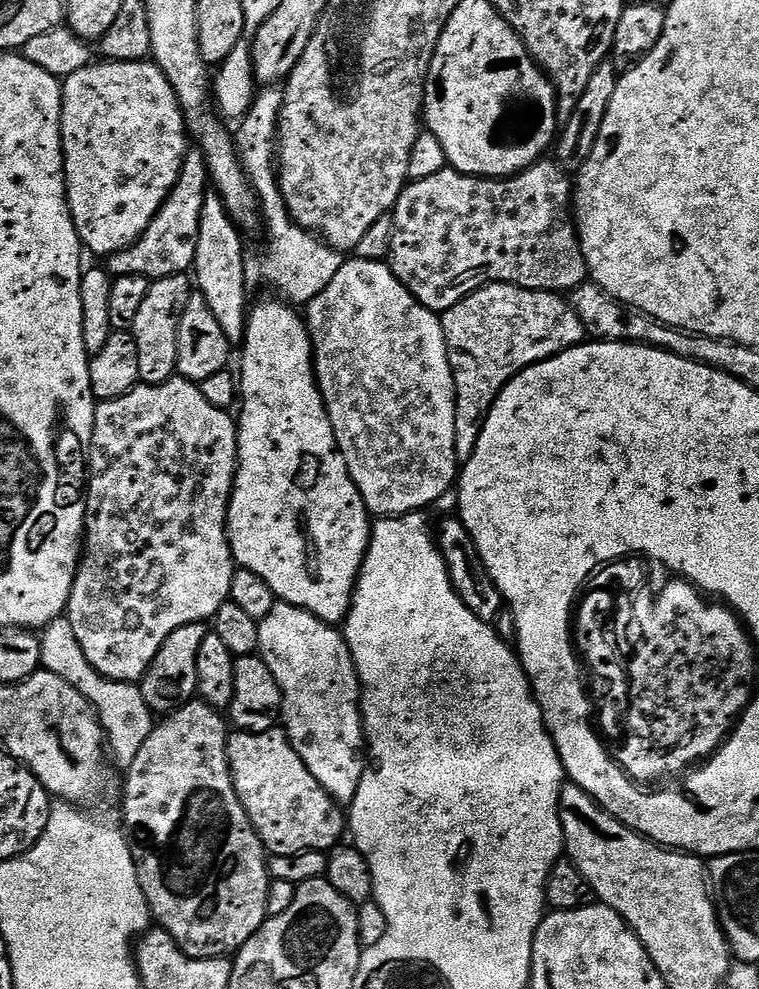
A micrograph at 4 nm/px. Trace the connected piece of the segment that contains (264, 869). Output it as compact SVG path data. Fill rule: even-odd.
M193 698L188 704L184 704L178 711L167 713L163 717L164 720L155 725L150 734L150 738L146 738L146 742L142 742L142 750L138 750L137 756L134 758L134 762L130 762L130 766L126 770L126 775L128 776L124 780L124 824L122 823L123 831L126 833L128 839L128 848L132 852L132 857L136 863L136 873L138 874L138 882L142 886L142 894L146 894L146 902L148 903L148 910L152 913L152 919L161 928L165 928L169 934L174 938L174 942L179 946L182 951L188 956L193 956L194 958L210 958L211 956L219 956L221 958L227 957L229 954L235 954L240 951L240 947L249 940L256 933L261 926L263 926L264 921L268 919L269 914L266 910L266 898L268 897L268 886L270 883L270 877L268 875L268 861L269 857L266 855L266 849L264 843L260 841L260 835L254 830L254 826L250 822L250 818L246 814L246 810L242 806L242 802L238 798L238 794L234 790L234 782L232 781L232 771L228 765L228 738L230 735L230 724L227 719L224 720L217 709L211 708L206 701L199 698Z

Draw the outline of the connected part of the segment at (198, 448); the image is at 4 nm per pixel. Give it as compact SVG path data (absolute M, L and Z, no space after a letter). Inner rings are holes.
M173 378L161 384L137 384L122 398L101 400L96 405L92 447L88 453L86 480L86 503L84 505L84 538L82 541L82 559L72 583L72 593L68 599L66 619L86 654L86 662L94 666L107 680L139 682L148 672L150 662L162 650L162 642L182 626L204 624L215 617L223 604L230 600L230 582L237 570L232 559L228 541L228 503L232 497L232 487L236 481L236 459L238 458L237 421L231 411L210 406L202 394L199 383L183 378Z

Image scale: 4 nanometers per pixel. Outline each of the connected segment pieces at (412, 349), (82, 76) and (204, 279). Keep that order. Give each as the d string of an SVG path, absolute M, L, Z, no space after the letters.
M355 258L345 259L342 270L338 270L338 275L334 277L334 282L330 282L330 286L326 286L326 290L322 290L322 294L318 294L318 298L314 298L306 305L306 323L308 325L308 334L312 338L312 359L316 365L316 385L320 388L320 393L324 399L324 405L328 411L330 418L330 426L334 426L334 438L336 445L340 448L342 458L346 462L346 466L350 470L350 478L354 482L354 486L358 486L358 494L362 494L362 502L368 508L369 513L373 517L383 518L385 516L406 516L410 512L419 512L428 510L435 500L440 500L448 492L448 487L455 485L458 480L458 461L456 458L456 447L454 446L454 418L456 417L456 383L452 377L452 367L450 366L450 358L448 357L448 347L446 346L446 334L441 317L437 313L431 312L426 306L422 306L422 302L418 302L414 298L414 294L410 294L410 290L406 290L406 286L402 286L402 282L398 282L398 278L394 275L391 267L387 263L379 260L357 260Z
M110 60L93 62L63 77L60 137L64 143L68 209L81 245L94 255L107 258L138 243L146 226L150 226L180 180L184 158L190 151L190 133L184 123L184 112L166 74L148 60Z
M215 194L205 195L202 202L202 218L198 226L198 246L196 247L196 263L194 265L194 284L199 295L206 298L206 306L218 318L218 326L222 326L222 334L234 346L244 343L244 329L248 327L249 285L246 283L246 251L241 229L237 228L228 215L222 198Z

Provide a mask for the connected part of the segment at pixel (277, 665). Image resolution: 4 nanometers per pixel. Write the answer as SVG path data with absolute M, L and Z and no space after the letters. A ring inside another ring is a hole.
M278 602L274 610L270 610L270 614L260 621L258 642L258 654L266 666L270 666L270 674L274 674L284 699L282 727L288 733L288 741L294 746L298 758L306 762L306 770L318 778L318 786L322 786L322 790L326 790L337 805L351 806L366 767L366 737L360 676L343 631L310 614L305 608Z

